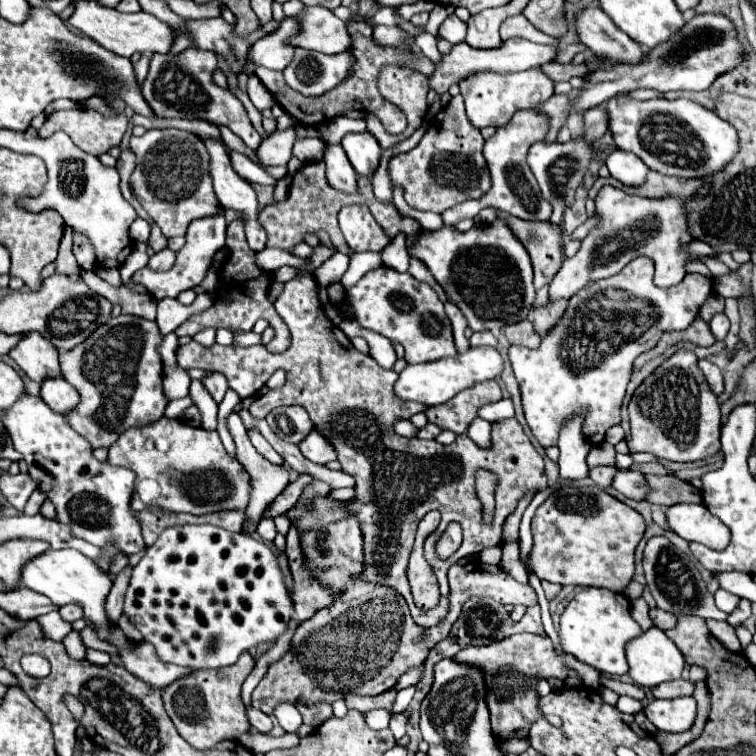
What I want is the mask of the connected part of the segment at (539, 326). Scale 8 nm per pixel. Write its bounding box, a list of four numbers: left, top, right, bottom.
[532,300,568,336]

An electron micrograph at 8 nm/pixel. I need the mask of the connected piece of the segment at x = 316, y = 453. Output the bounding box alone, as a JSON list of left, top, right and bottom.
[300,430,336,464]

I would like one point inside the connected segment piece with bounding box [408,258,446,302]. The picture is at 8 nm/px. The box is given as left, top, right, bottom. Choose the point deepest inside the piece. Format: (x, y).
(417, 269)

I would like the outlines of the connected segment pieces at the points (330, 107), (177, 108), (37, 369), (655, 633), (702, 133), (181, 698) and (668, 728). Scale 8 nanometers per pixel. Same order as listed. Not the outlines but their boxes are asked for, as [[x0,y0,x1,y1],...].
[[256,24,434,134],[142,48,262,150],[10,332,62,382],[626,626,686,688],[606,96,740,178],[162,652,254,750],[644,696,696,732]]

